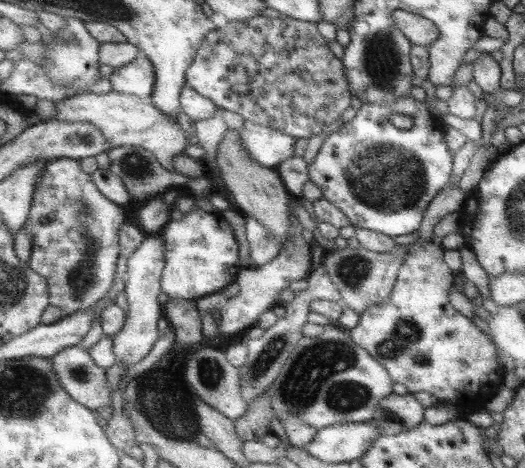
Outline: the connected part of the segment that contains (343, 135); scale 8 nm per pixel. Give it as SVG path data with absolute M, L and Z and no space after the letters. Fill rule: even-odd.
M411 96L382 105L361 103L353 118L342 124L336 132L327 132L316 156L307 165L309 181L318 186L328 202L332 202L346 215L353 227L390 237L412 234L418 230L427 204L451 178L453 158L442 139L443 132L443 121L430 113L424 102ZM394 113L409 116L412 121L410 129L395 129L388 121L390 114Z

